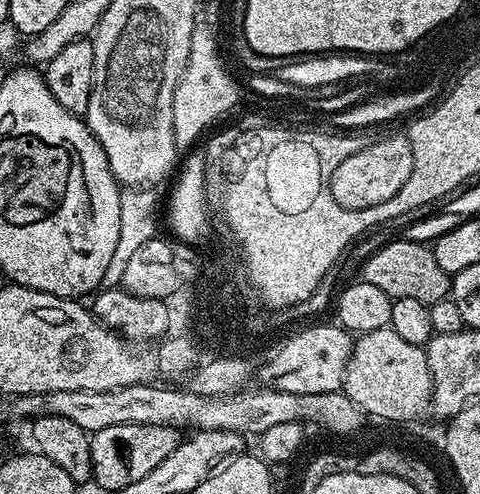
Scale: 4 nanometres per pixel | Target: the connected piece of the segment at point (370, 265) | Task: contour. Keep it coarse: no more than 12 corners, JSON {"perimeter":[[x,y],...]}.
{"perimeter":[[385,241],[363,281],[433,306],[452,279],[431,245]]}

